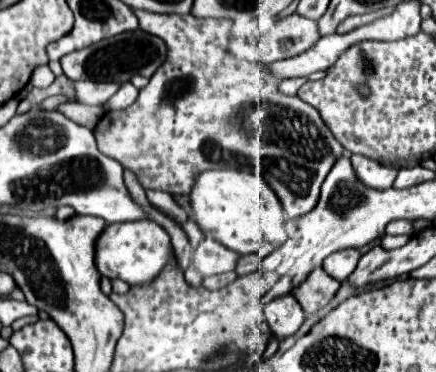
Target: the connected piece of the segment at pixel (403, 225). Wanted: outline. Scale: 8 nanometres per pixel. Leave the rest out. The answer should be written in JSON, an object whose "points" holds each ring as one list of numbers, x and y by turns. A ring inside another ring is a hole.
{"points":[[393,220,387,224,387,234,413,234,413,222,411,220]]}

